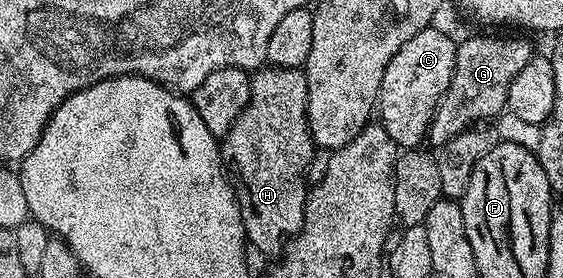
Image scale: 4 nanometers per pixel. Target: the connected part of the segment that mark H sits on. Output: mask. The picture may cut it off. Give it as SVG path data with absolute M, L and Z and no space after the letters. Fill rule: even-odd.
M263 65L250 74L250 99L232 124L232 128L221 139L222 164L234 187L234 195L242 213L242 223L246 229L246 240L262 254L281 255L285 245L298 233L304 220L308 185L306 169L316 149L310 126L306 122L308 112L308 80L301 69L280 68Z

